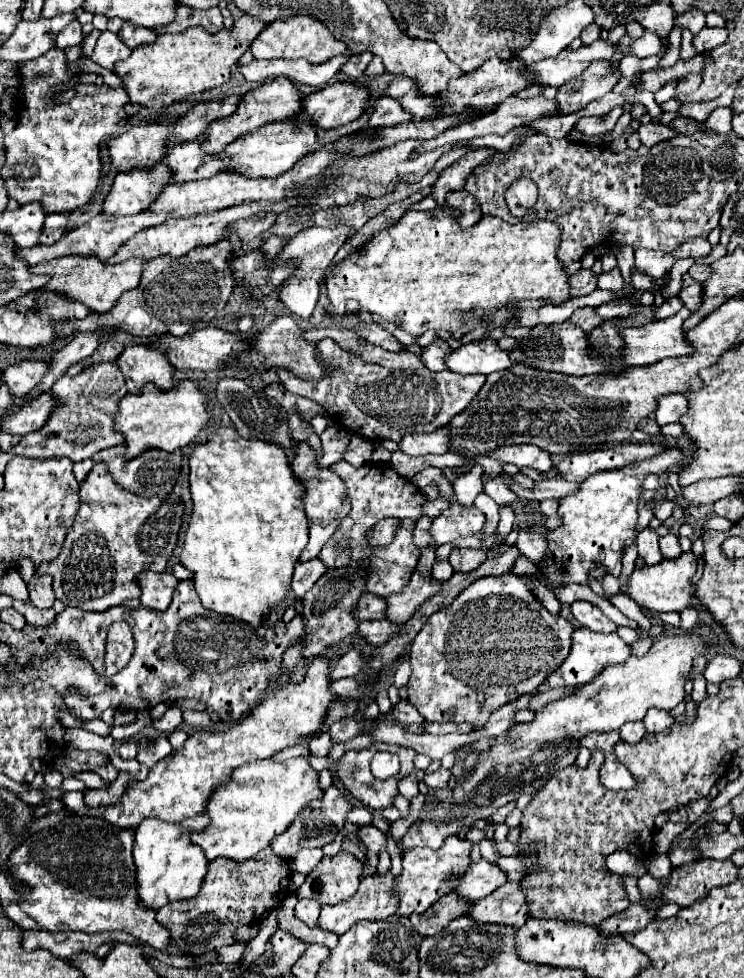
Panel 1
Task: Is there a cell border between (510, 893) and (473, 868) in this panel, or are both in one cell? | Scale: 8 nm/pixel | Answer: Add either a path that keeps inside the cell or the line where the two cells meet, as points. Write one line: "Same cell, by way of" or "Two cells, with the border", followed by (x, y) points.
Two cells, with the border (469, 904), (474, 904), (476, 901), (490, 895), (490, 893), (496, 892), (496, 889), (505, 885), (507, 881)

